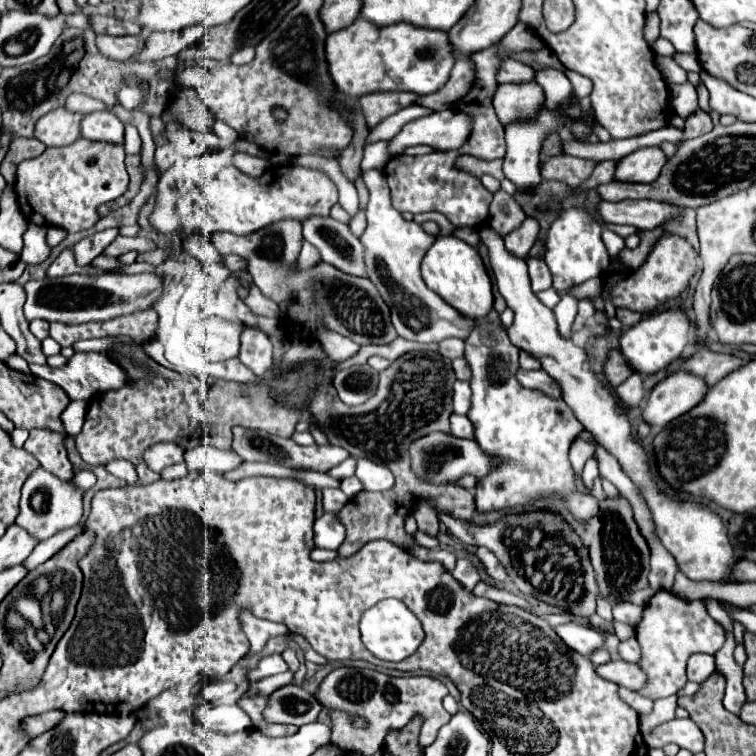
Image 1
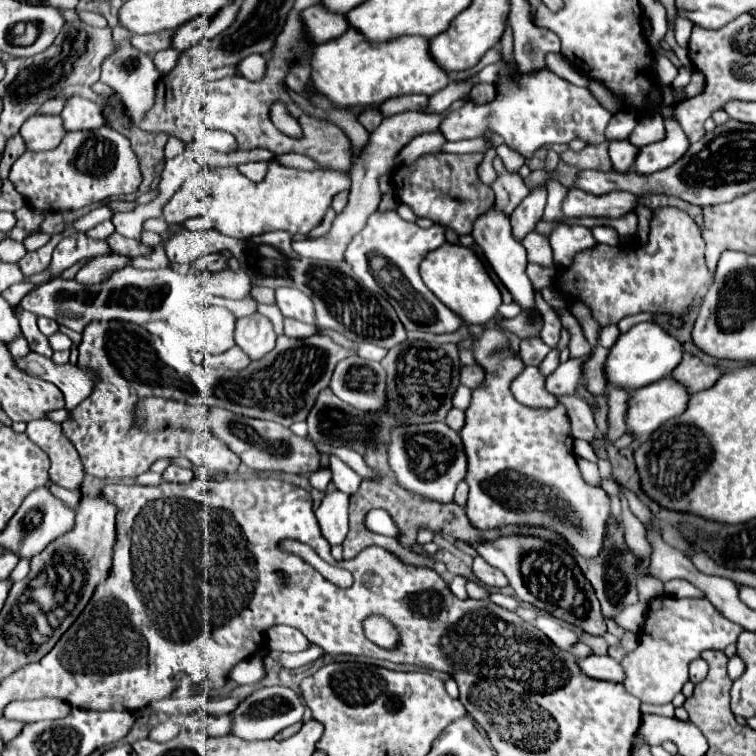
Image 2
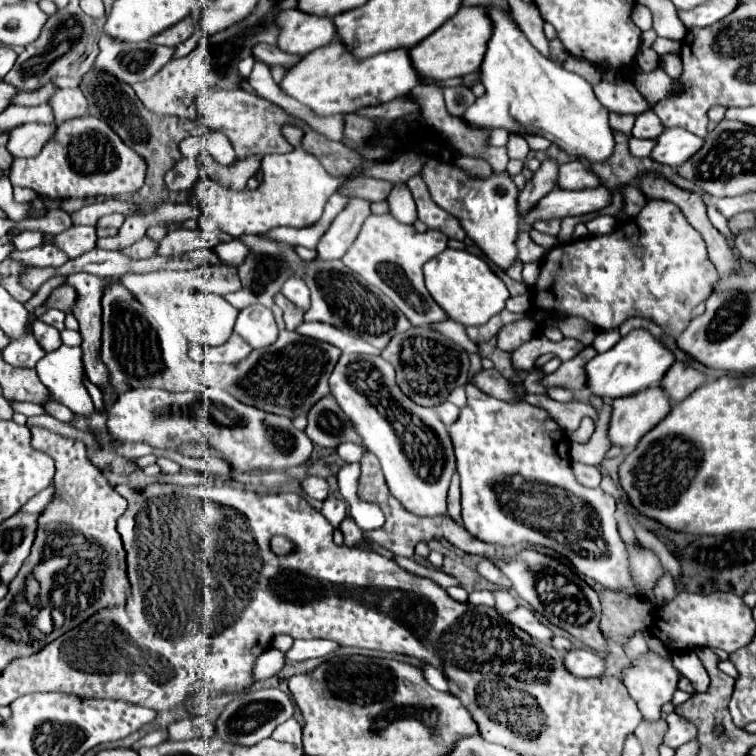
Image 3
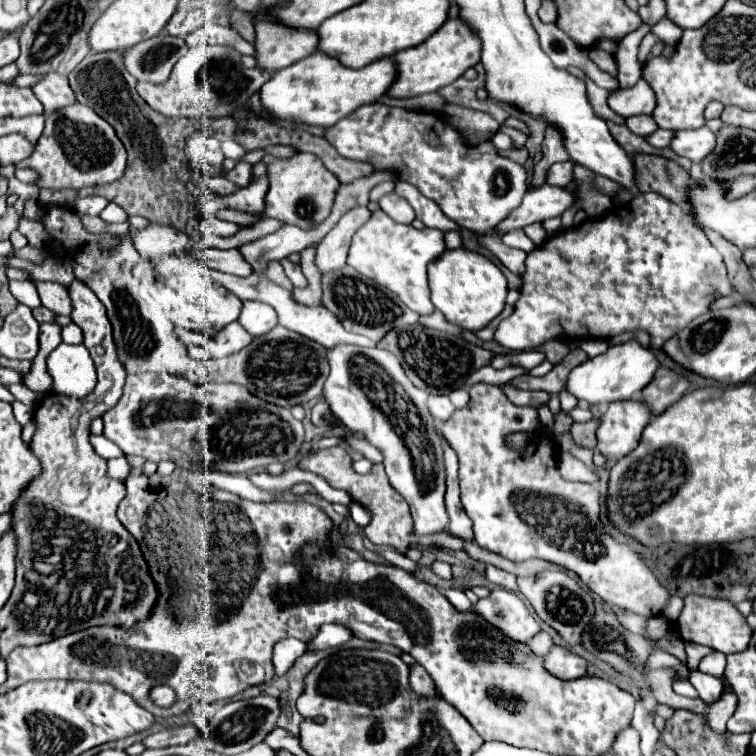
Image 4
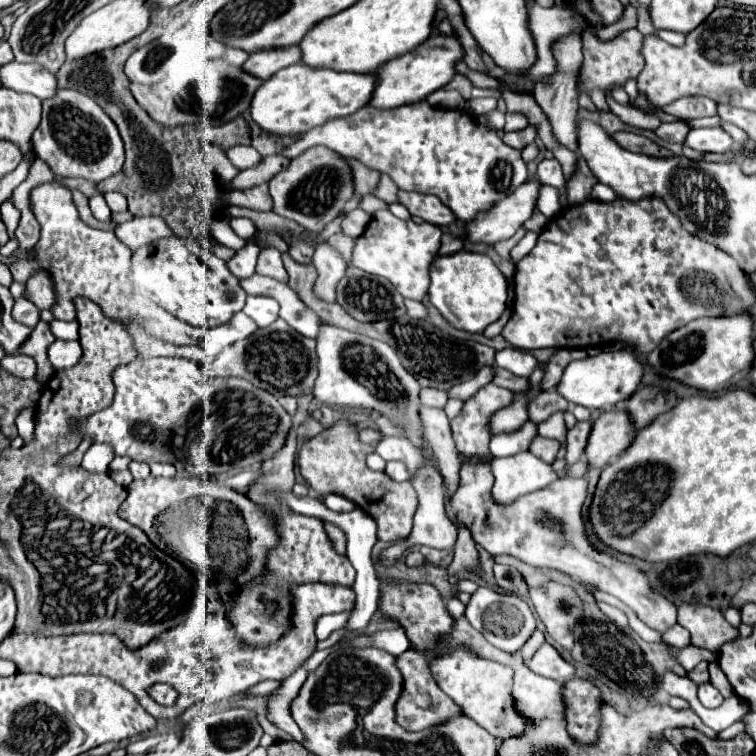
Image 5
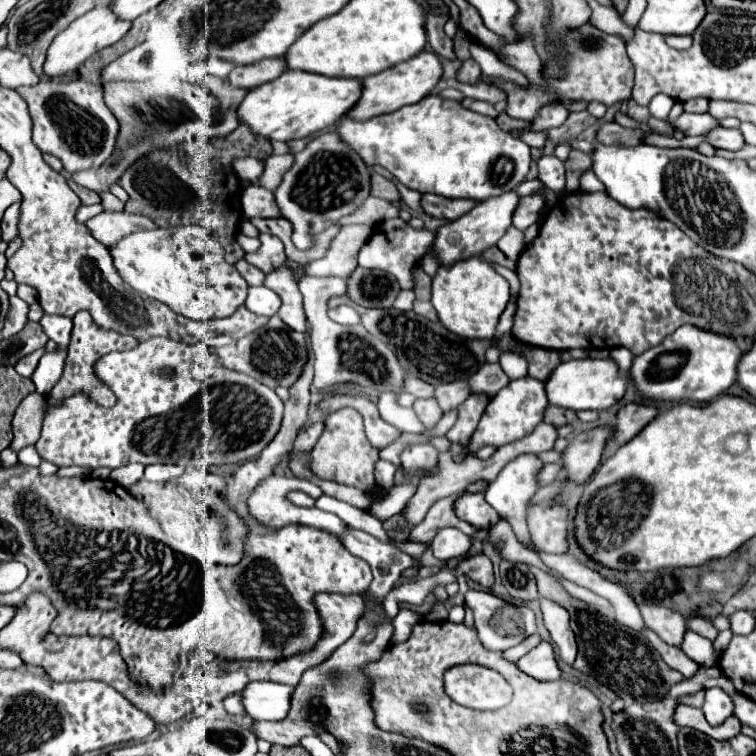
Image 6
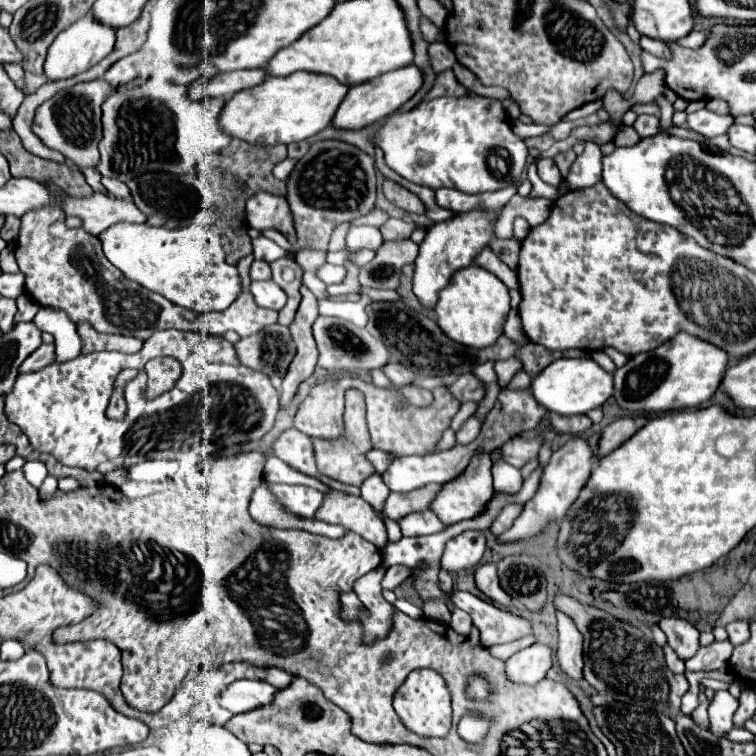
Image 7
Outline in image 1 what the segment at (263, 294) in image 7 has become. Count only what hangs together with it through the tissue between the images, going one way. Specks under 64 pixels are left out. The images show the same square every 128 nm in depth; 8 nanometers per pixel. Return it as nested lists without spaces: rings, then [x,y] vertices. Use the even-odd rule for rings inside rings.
[[[246,326],[242,332],[242,348],[238,358],[256,376],[264,376],[264,372],[272,368],[272,344],[268,336],[256,328]]]

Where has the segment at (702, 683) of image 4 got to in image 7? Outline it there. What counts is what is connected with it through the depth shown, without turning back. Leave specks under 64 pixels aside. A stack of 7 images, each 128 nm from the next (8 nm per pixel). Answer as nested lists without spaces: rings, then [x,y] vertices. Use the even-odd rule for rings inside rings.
[[[728,690],[714,692],[714,698],[708,708],[708,716],[710,716],[710,726],[716,734],[724,734],[732,728],[732,716],[736,708],[738,708],[738,700]]]

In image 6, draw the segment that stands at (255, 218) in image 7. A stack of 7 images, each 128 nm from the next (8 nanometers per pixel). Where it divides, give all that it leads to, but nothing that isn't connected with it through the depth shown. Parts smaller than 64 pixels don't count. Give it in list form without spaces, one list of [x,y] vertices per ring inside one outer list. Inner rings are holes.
[[[248,186],[242,190],[242,210],[248,218],[276,218],[280,216],[274,194],[266,188]]]

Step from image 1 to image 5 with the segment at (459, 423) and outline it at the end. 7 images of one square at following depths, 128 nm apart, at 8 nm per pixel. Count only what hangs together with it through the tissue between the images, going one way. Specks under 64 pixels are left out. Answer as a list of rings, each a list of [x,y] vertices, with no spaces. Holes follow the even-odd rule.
[[[426,388],[426,390],[422,390],[422,394],[420,394],[422,398],[422,404],[424,406],[434,406],[434,408],[444,408],[444,404],[448,402],[448,394],[446,392],[442,392],[442,390],[430,390],[430,388]]]

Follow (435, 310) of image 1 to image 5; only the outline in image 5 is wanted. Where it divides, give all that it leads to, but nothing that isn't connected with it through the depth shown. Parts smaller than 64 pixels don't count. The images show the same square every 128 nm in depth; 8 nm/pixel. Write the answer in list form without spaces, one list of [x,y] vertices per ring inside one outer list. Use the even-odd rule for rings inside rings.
[[[378,210],[372,214],[372,220],[366,226],[364,234],[356,238],[350,264],[374,276],[386,278],[388,282],[394,284],[394,288],[404,298],[422,302],[424,296],[428,294],[428,286],[430,286],[428,268],[432,260],[438,256],[440,238],[442,238],[442,230],[438,226],[432,226],[428,222],[416,224],[412,220],[404,222],[396,218],[390,210]]]

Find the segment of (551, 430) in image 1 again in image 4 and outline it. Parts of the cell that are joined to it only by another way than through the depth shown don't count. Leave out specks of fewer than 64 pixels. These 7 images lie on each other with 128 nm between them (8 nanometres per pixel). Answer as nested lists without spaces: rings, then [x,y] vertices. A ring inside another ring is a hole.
[[[476,383],[469,387],[470,404],[468,408],[456,410],[450,420],[442,422],[440,432],[444,440],[452,446],[460,464],[460,498],[468,518],[474,524],[474,540],[478,546],[492,550],[508,560],[528,560],[542,558],[554,562],[574,574],[604,602],[610,602],[622,610],[640,614],[644,618],[656,616],[662,612],[668,590],[656,580],[656,576],[640,562],[638,554],[628,546],[618,542],[612,534],[606,532],[602,522],[600,492],[592,484],[568,482],[558,472],[558,444],[552,440],[538,418],[536,408],[532,406],[514,406],[506,400],[499,386]],[[508,434],[528,434],[524,446],[514,448],[506,444]]]

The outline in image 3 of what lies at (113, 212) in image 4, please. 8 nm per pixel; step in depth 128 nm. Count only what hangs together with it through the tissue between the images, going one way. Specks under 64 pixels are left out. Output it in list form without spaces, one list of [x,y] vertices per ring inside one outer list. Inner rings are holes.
[[[110,214],[110,216],[102,216],[96,222],[96,228],[120,228],[122,222],[124,222],[122,214]]]

